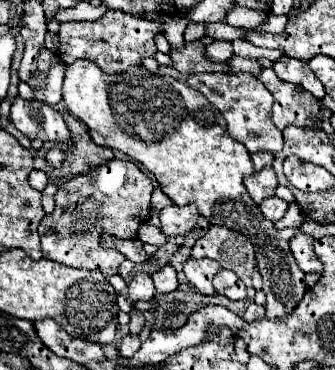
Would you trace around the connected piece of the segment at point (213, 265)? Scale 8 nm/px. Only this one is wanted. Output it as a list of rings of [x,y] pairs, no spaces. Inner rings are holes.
[[[189,258],[185,262],[185,276],[189,280],[189,284],[199,290],[201,294],[207,294],[207,296],[215,296],[215,288],[211,284],[213,276],[223,270],[219,262],[211,260],[211,258],[201,258],[201,260],[195,260],[195,258]]]

